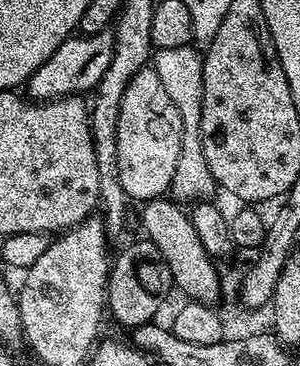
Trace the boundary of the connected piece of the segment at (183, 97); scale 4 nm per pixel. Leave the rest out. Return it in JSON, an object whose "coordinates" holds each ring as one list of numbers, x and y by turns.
{"coordinates":[[194,46,160,47,153,55,153,68,161,79,165,92,173,101,181,115,183,140,174,183,169,195,176,201,207,201,217,191,213,173,209,173,209,165,205,161,205,149,201,149,201,97,203,96,203,55,195,52]]}

